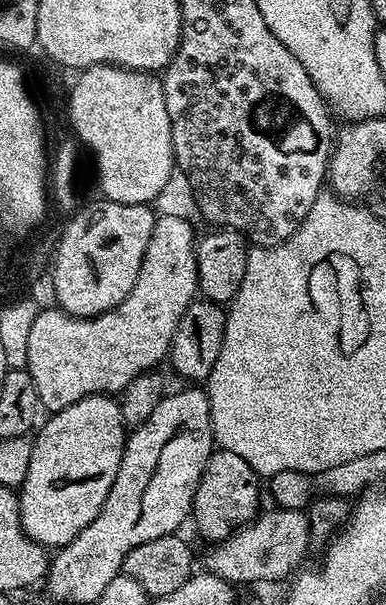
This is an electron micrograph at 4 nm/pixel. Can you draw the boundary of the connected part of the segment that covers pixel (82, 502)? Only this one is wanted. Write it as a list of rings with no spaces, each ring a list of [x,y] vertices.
[[[108,394],[87,396],[47,418],[35,433],[30,470],[26,470],[18,495],[25,534],[45,548],[56,550],[78,538],[98,518],[106,494],[118,478],[126,428],[119,403]]]

